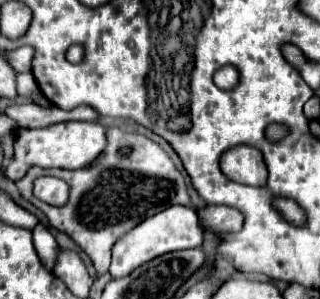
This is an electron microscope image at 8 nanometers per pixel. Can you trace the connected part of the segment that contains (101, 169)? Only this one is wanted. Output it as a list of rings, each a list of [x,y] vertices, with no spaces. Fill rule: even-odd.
[[[118,127],[108,129],[108,147],[90,167],[80,171],[32,167],[20,181],[16,181],[16,187],[32,189],[34,179],[40,175],[60,177],[70,185],[70,201],[64,207],[40,209],[40,211],[48,217],[52,227],[66,233],[82,251],[86,251],[98,275],[104,275],[108,271],[112,245],[126,231],[134,229],[144,219],[152,217],[158,211],[164,211],[170,205],[190,203],[186,179],[176,169],[168,153],[146,135],[126,133]],[[120,171],[124,171],[122,183],[120,183]],[[138,175],[142,175],[142,179],[138,179]],[[130,181],[150,181],[150,183],[130,183]]]

